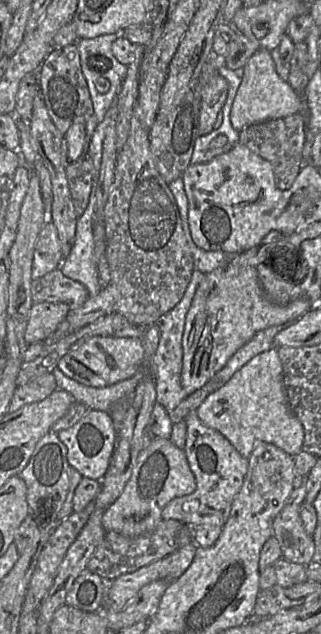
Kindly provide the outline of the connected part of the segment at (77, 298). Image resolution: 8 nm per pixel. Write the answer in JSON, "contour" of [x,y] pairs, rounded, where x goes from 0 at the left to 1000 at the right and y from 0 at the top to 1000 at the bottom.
{"contour":[[[184,424],[103,440],[97,465],[106,478],[187,476],[221,487],[255,483],[277,468],[274,457],[255,446],[209,437]]]}

